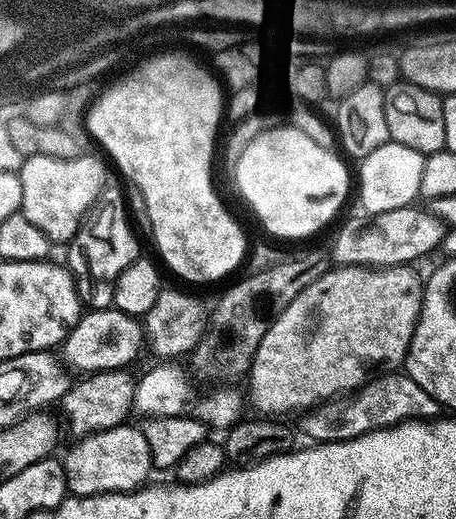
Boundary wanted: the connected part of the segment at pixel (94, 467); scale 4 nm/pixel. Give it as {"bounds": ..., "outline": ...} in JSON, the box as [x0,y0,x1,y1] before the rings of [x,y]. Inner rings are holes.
{"bounds":[63,425,154,498],"outline":[[[129,425],[96,430],[94,434],[78,437],[77,443],[63,454],[70,495],[86,498],[92,494],[123,494],[150,481],[149,470],[154,469],[151,450],[147,448],[147,440],[143,440],[141,429]]]}

